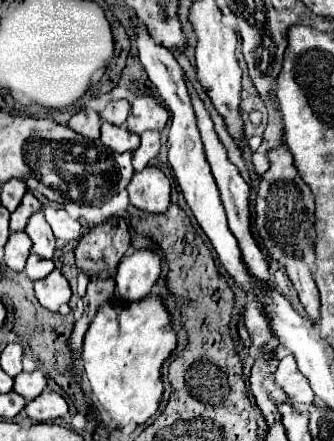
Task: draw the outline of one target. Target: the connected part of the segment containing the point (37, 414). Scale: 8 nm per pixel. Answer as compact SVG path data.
M45 390L41 396L37 396L37 400L25 404L25 412L33 422L51 422L67 414L67 402L61 394Z

